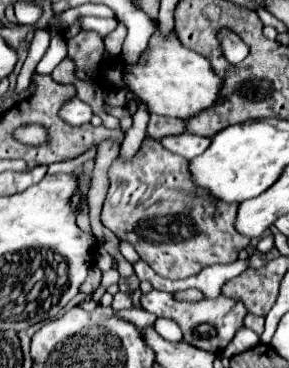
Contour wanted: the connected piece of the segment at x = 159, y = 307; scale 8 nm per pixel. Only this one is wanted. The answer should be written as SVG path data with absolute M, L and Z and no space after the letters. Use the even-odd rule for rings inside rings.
M151 290L149 294L141 296L141 306L147 312L153 312L159 318L171 318L179 324L181 332L183 332L183 340L201 348L201 350L209 350L209 352L221 352L233 338L235 330L243 324L243 318L247 316L247 310L243 308L241 302L237 300L229 300L225 296L217 298L217 300L199 300L199 302L181 302L175 298L175 294L171 292L161 292L161 290Z

